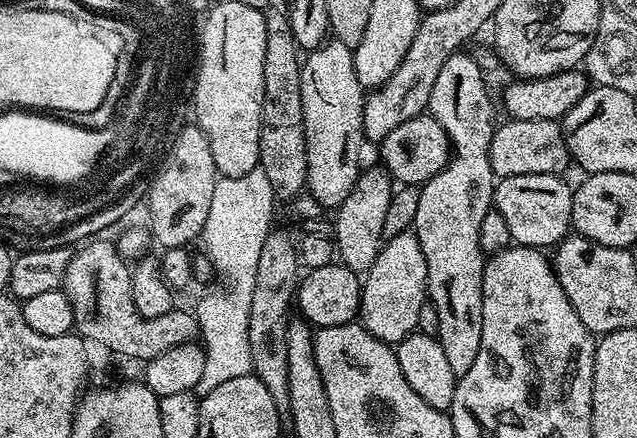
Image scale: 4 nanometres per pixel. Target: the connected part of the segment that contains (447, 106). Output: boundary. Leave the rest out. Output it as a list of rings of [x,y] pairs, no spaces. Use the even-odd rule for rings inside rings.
[[[469,52],[455,53],[447,64],[443,64],[435,80],[435,88],[431,88],[427,110],[441,125],[443,132],[447,132],[451,157],[439,173],[420,187],[419,208],[411,227],[419,240],[419,248],[423,248],[423,260],[427,260],[427,298],[433,303],[435,312],[439,312],[439,328],[435,337],[443,344],[443,352],[451,363],[451,372],[458,376],[471,372],[471,364],[475,364],[475,356],[479,356],[483,340],[483,272],[487,258],[479,244],[479,232],[483,216],[487,216],[493,206],[495,189],[495,175],[489,159],[489,145],[495,129],[493,98],[485,87],[485,80],[487,74]]]

